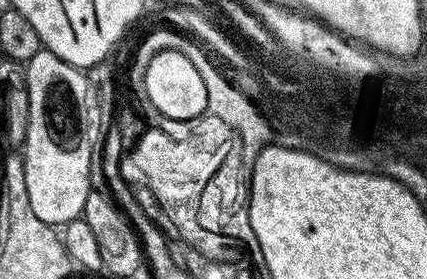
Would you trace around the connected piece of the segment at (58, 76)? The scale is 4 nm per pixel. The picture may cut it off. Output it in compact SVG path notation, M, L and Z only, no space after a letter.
M43 48L40 52L36 52L36 56L32 56L32 60L25 63L26 70L26 86L24 93L28 96L28 104L30 109L26 115L26 133L24 141L26 141L26 154L22 158L22 167L24 168L24 184L28 184L28 200L32 200L32 212L36 212L36 216L40 216L40 220L44 220L48 225L61 228L67 222L71 222L74 218L82 217L82 209L84 208L84 200L88 200L92 183L90 183L90 165L95 165L96 151L100 146L100 139L104 134L104 123L100 120L100 112L98 105L94 99L94 93L90 87L90 79L79 67L68 64L64 60L60 60L60 56L53 54L51 50Z

